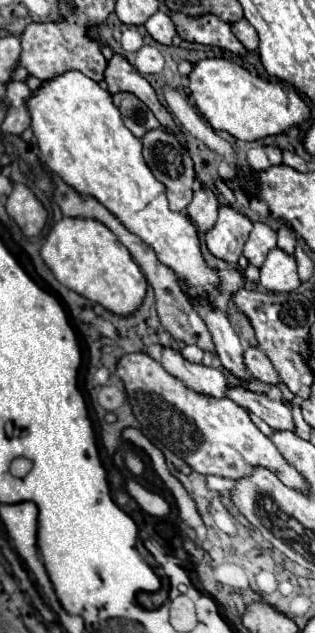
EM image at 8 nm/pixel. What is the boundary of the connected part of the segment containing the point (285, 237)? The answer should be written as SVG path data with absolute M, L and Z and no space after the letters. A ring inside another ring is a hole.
M287 224L279 226L279 230L277 230L277 244L287 254L293 254L293 250L295 250L295 238L291 236L291 230L289 230Z

